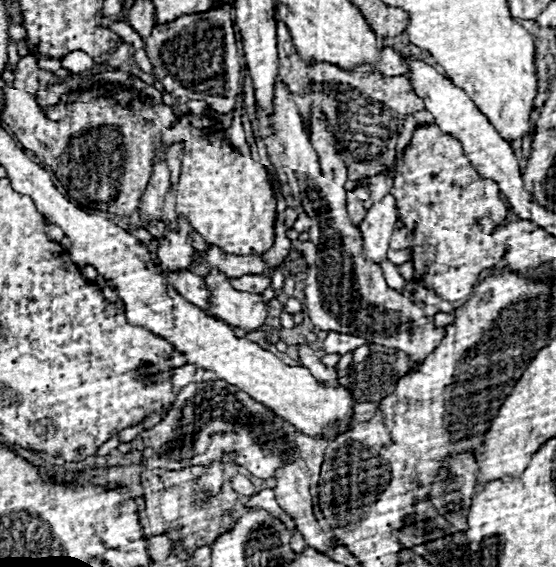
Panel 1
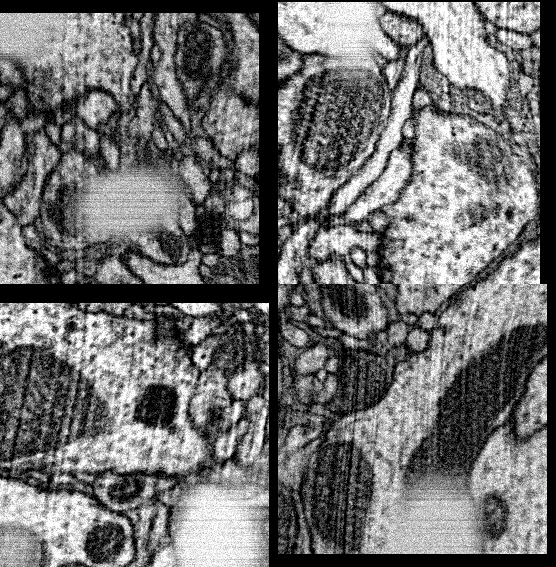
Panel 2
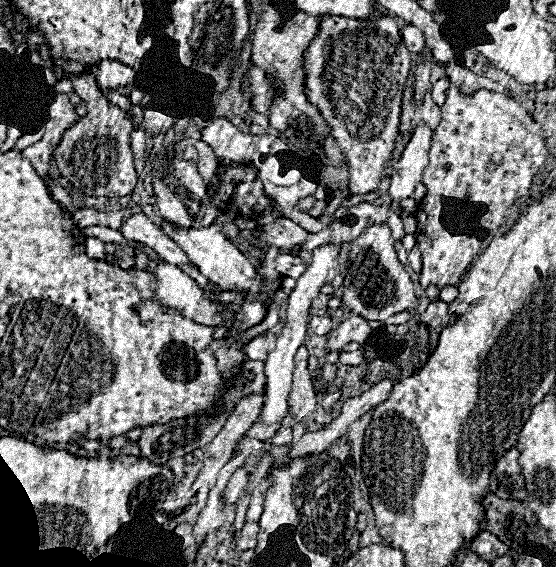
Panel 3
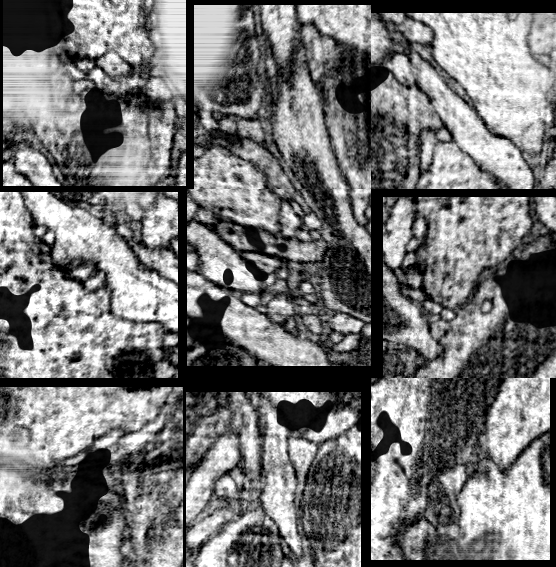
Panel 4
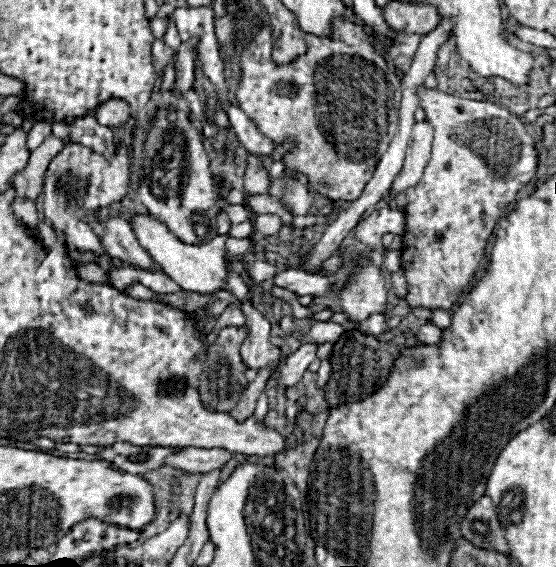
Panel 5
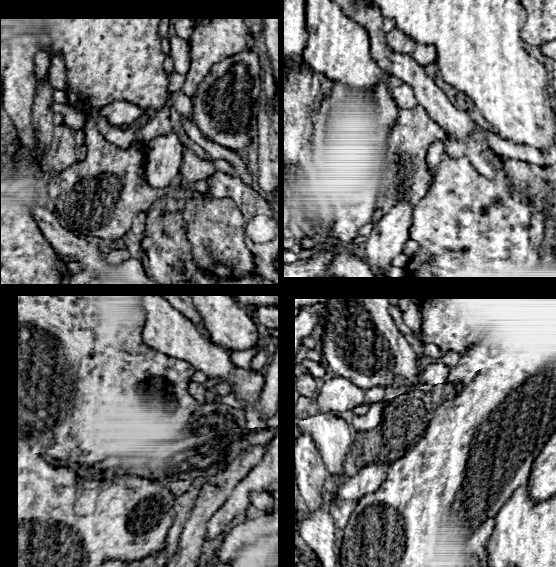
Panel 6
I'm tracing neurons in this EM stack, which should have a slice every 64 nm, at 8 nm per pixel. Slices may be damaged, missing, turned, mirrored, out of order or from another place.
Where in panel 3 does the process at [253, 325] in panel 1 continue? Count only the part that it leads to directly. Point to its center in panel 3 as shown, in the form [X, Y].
[210, 252]

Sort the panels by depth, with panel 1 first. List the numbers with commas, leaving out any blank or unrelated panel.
1, 4, 6, 3, 2, 5

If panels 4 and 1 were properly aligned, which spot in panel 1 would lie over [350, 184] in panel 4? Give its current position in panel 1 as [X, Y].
[314, 158]

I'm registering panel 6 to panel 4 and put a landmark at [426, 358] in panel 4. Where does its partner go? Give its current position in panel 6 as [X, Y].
[455, 397]

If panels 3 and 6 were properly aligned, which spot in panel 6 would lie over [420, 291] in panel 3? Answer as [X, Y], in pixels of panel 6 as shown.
[414, 353]

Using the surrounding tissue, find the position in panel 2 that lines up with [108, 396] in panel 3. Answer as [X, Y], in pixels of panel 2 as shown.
[75, 440]

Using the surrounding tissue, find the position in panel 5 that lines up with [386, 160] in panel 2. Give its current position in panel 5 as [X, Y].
[406, 148]

